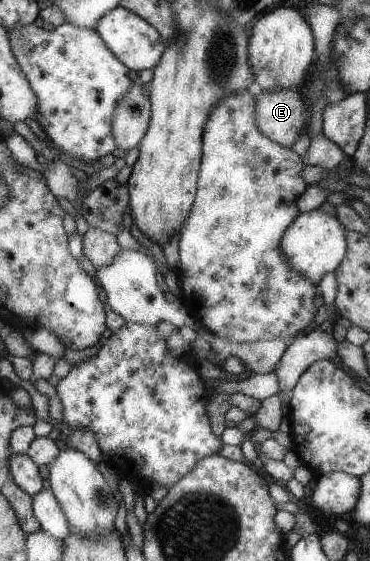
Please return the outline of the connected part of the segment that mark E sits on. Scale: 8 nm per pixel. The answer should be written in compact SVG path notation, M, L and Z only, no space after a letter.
M254 89L256 122L258 129L271 142L292 148L303 131L305 104L293 90L276 90L270 93Z

